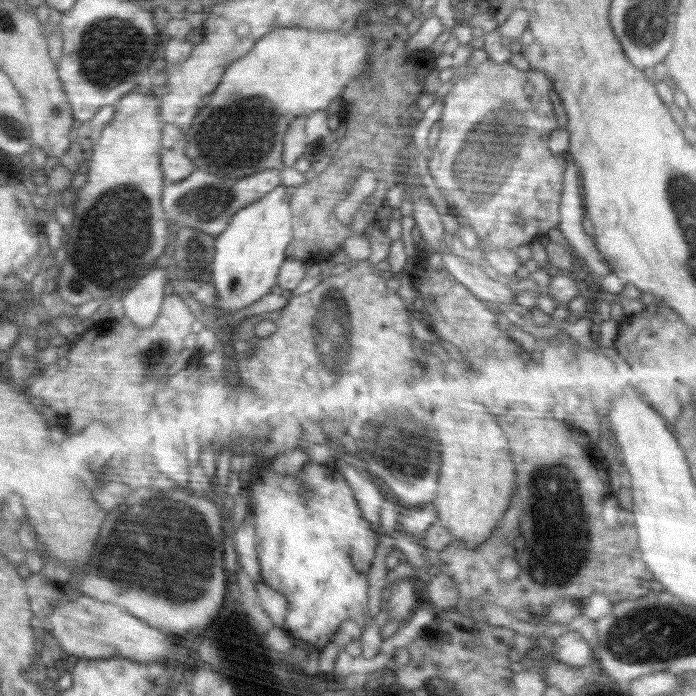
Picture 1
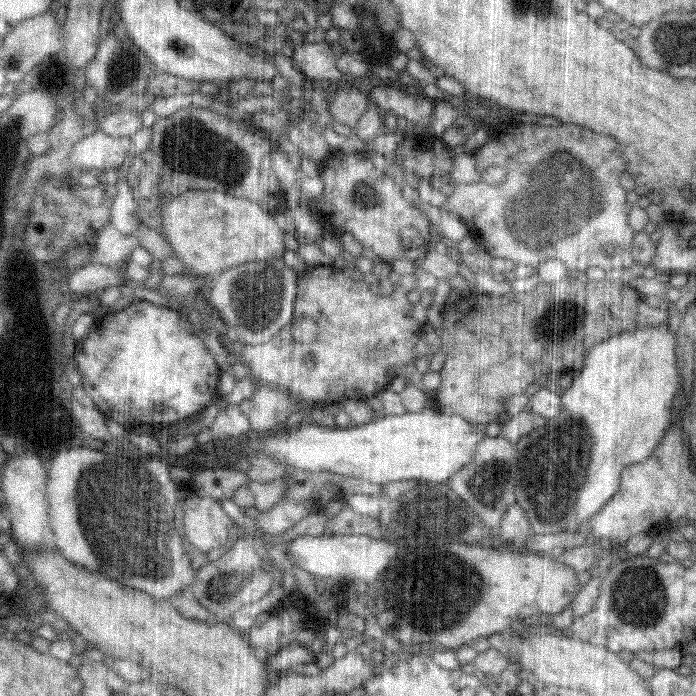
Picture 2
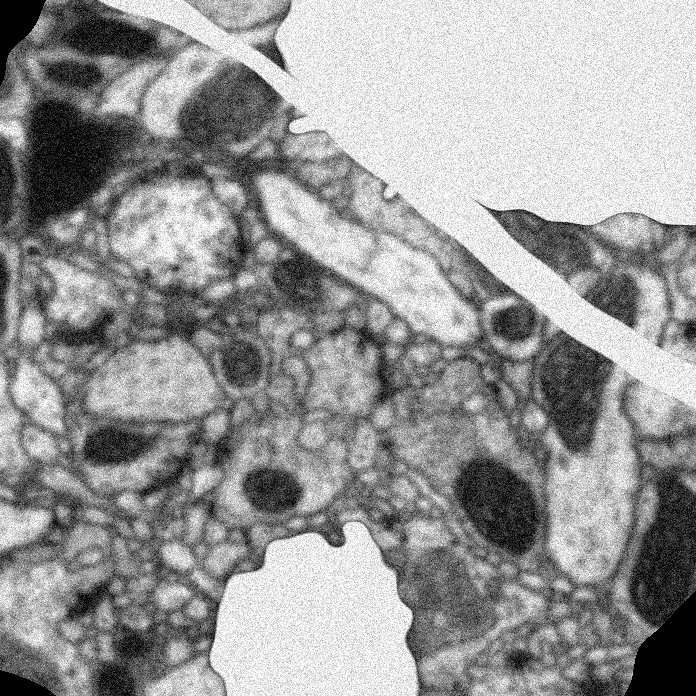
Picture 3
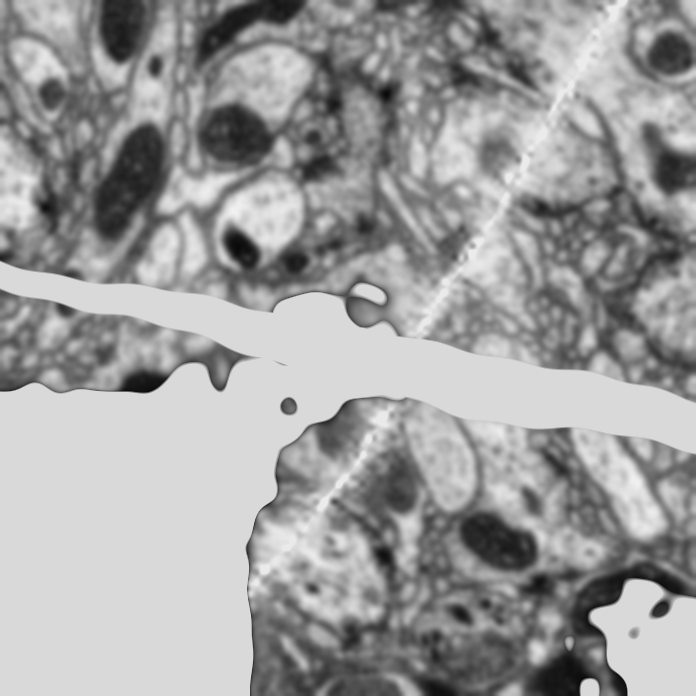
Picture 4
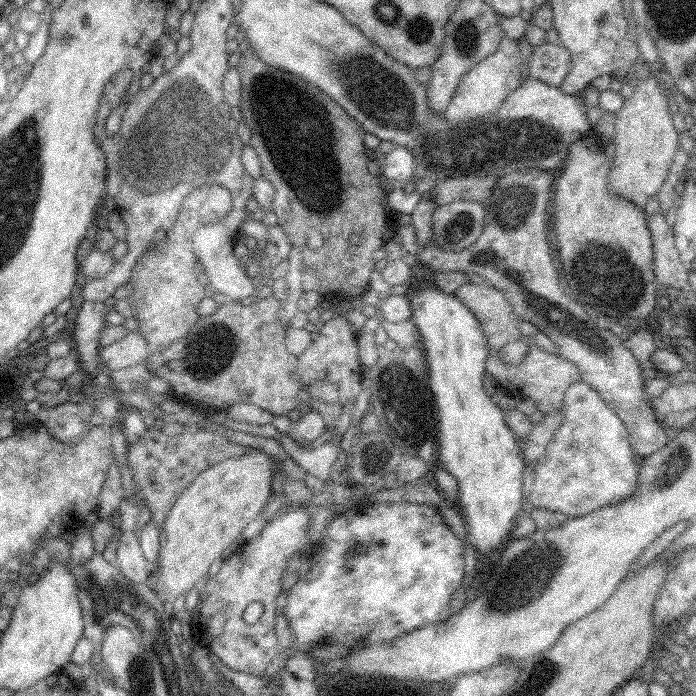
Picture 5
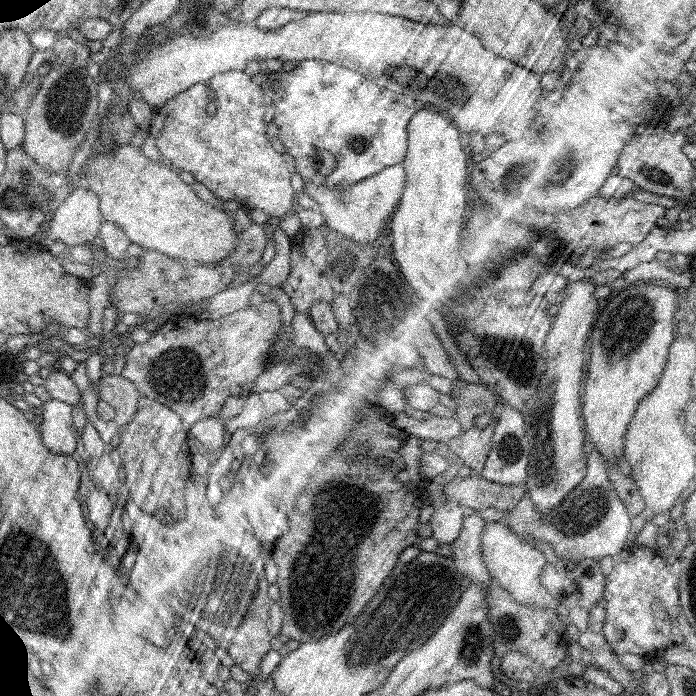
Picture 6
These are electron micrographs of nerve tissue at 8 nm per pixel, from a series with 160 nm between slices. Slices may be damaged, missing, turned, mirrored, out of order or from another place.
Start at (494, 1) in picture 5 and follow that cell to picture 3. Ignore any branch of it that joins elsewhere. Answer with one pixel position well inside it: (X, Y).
(665, 400)

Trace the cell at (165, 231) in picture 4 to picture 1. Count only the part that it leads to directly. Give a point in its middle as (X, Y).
(142, 304)

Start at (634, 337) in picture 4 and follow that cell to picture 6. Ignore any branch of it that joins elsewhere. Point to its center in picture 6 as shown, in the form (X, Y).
(122, 395)

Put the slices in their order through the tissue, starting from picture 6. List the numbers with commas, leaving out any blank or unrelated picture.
6, 5, 3, 2, 1, 4

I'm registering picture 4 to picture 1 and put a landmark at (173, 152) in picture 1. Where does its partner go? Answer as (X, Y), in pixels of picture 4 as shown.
(178, 133)

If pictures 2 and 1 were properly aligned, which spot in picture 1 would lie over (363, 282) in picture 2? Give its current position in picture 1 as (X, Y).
(395, 337)

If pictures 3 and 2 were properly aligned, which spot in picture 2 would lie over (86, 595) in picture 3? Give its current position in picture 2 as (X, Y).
(261, 21)

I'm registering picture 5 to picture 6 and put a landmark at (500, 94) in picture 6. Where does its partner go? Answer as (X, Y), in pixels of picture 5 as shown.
(566, 593)

